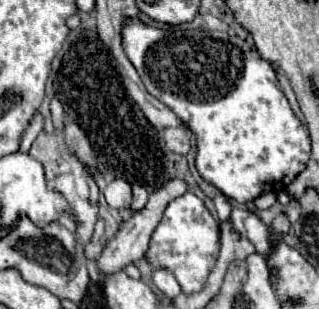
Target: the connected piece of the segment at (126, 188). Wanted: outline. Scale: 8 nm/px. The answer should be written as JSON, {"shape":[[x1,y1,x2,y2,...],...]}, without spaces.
{"shape":[[124,179,110,181,106,191,108,191,106,201,108,201,110,207,116,207,116,209,128,209,130,207,130,203,132,203,132,189,130,189,130,185]]}

